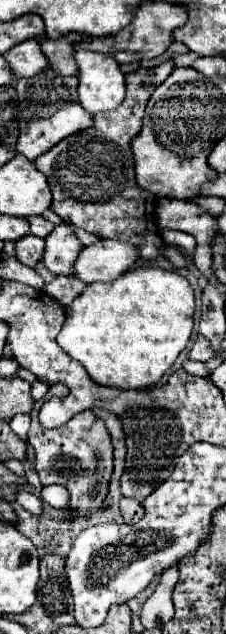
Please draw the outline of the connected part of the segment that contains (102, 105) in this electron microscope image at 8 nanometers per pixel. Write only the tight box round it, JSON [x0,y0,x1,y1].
[75,50,125,114]

